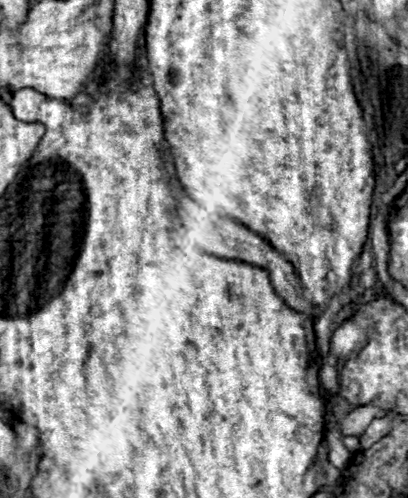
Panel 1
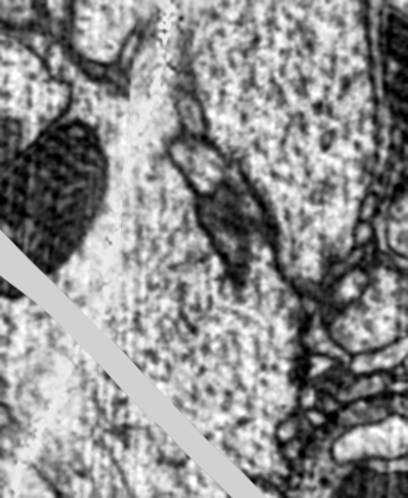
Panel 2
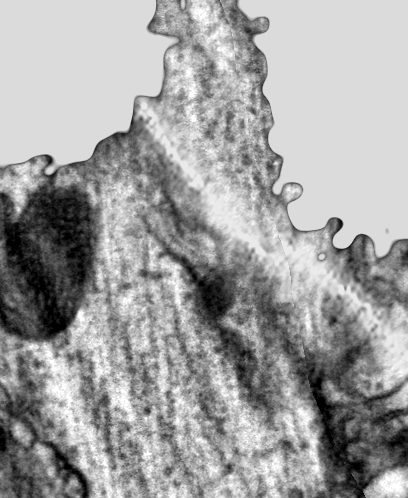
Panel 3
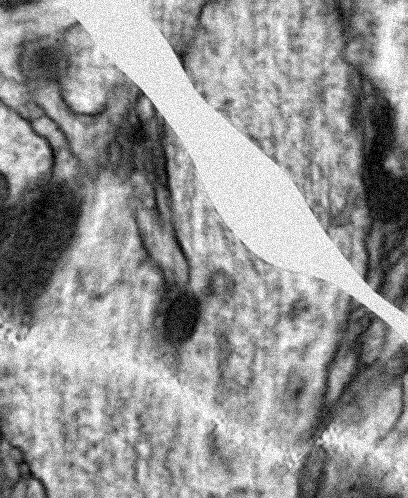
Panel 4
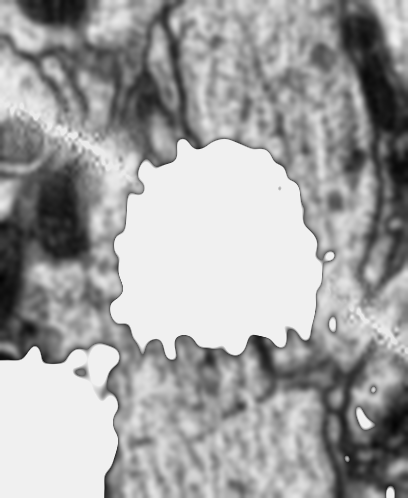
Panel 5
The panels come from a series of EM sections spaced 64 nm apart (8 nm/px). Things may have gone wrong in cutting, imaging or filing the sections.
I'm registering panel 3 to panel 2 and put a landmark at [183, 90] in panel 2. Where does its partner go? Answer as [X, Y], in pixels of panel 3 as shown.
[179, 185]

